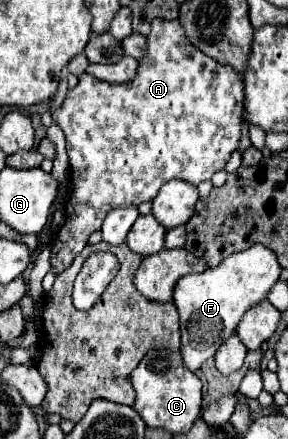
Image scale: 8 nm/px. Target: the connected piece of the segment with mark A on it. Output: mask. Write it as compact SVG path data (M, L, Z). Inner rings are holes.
M154 19L146 39L146 51L138 61L138 71L132 81L122 85L106 83L82 73L78 85L66 93L62 107L52 113L54 123L66 137L72 181L72 193L66 203L66 221L52 243L50 263L58 273L70 267L74 257L86 247L88 235L102 227L102 221L110 209L138 207L144 201L152 201L160 187L170 179L180 179L192 183L194 187L202 181L210 181L214 173L224 169L230 153L238 149L244 111L240 75L232 67L214 63L214 59L202 55L202 51L186 39L178 19Z

